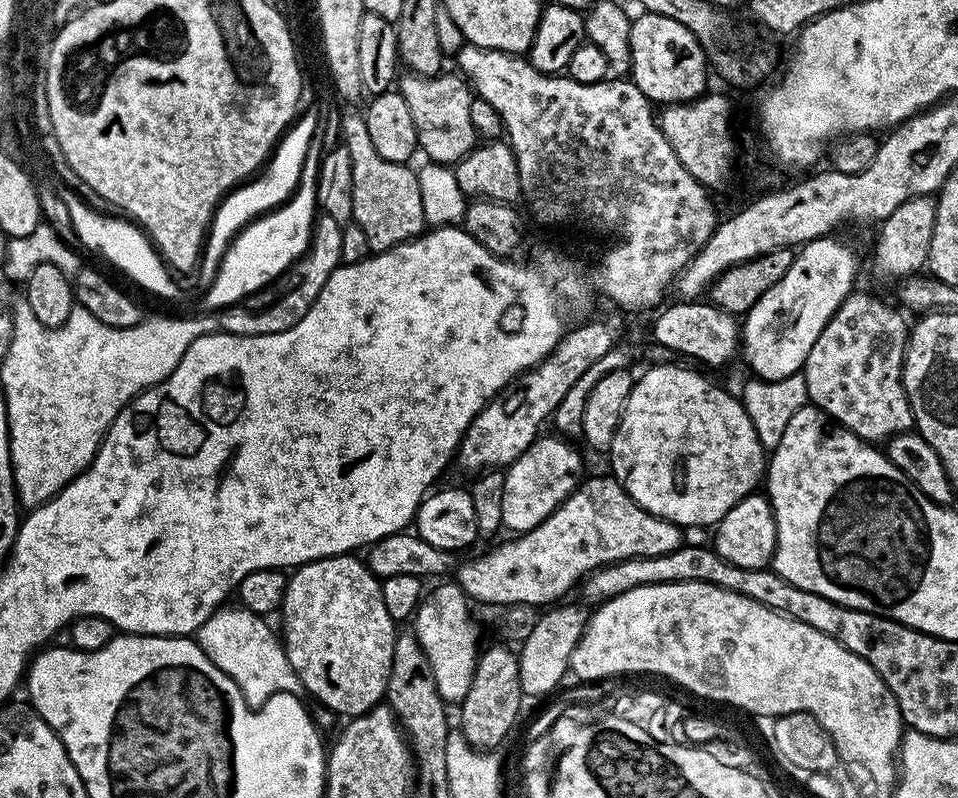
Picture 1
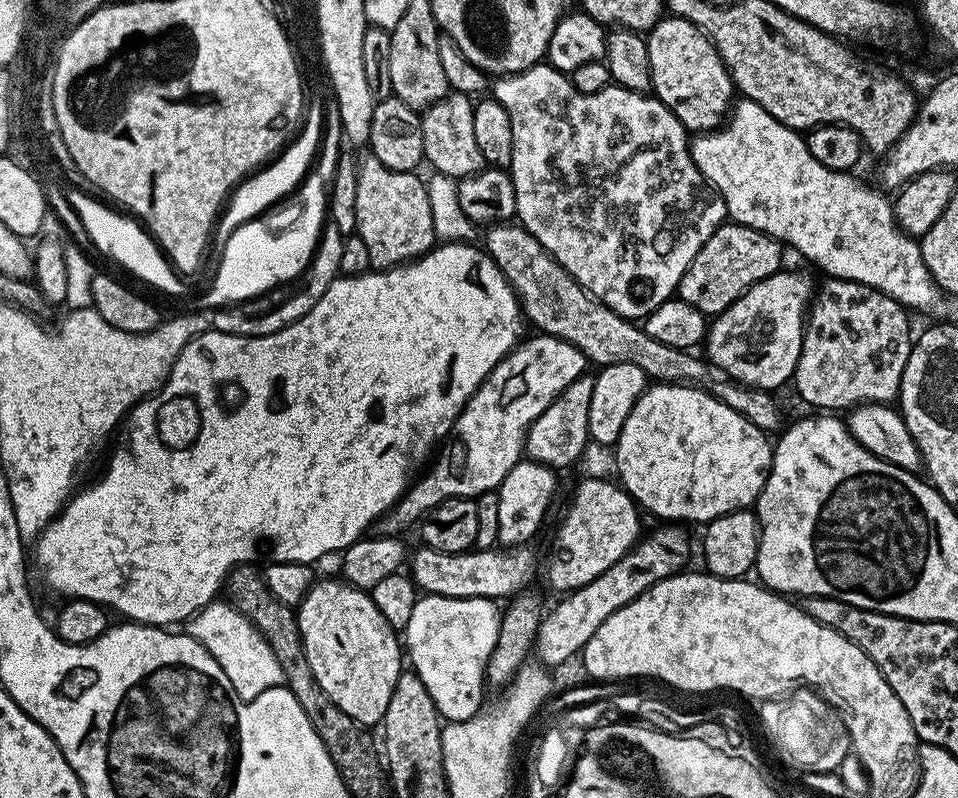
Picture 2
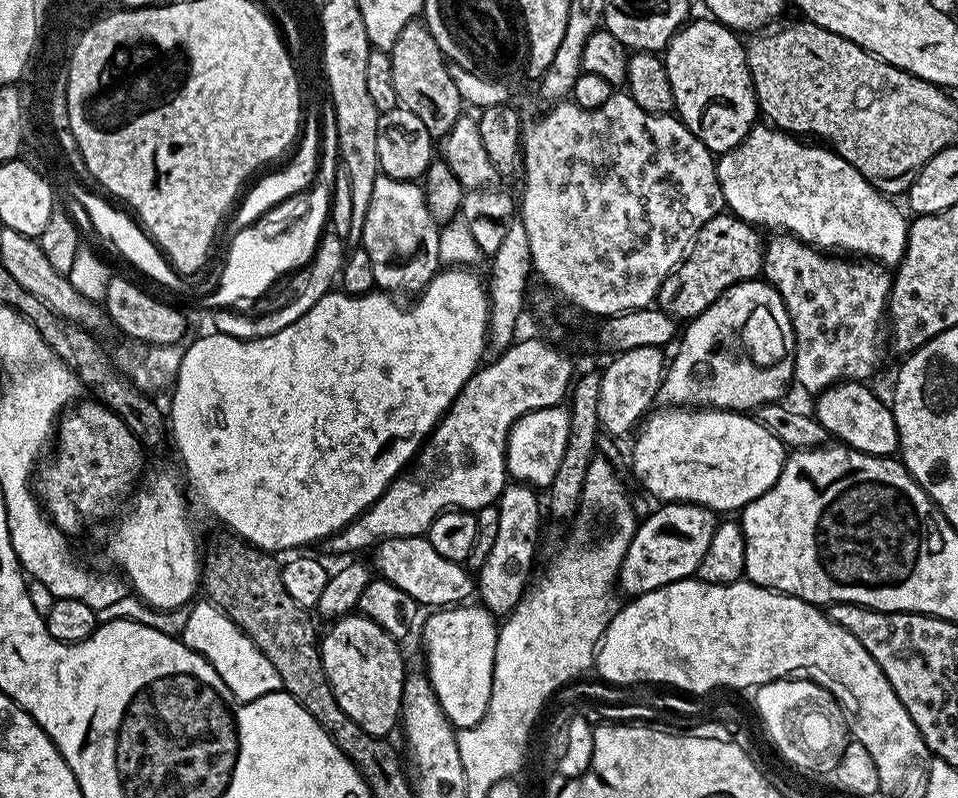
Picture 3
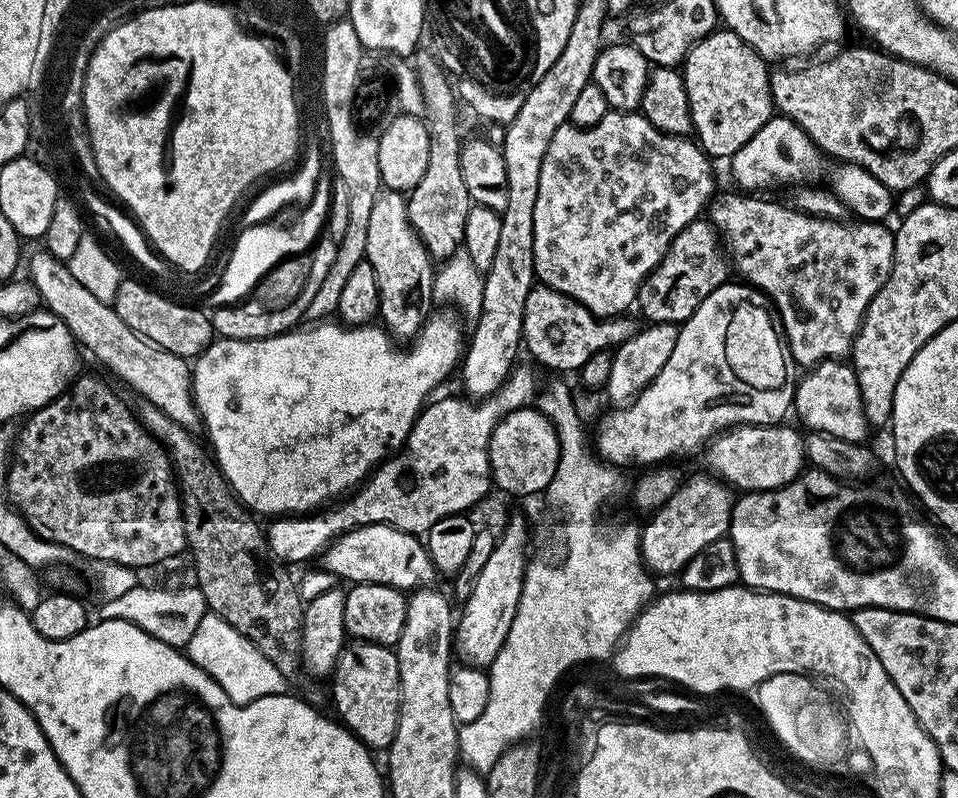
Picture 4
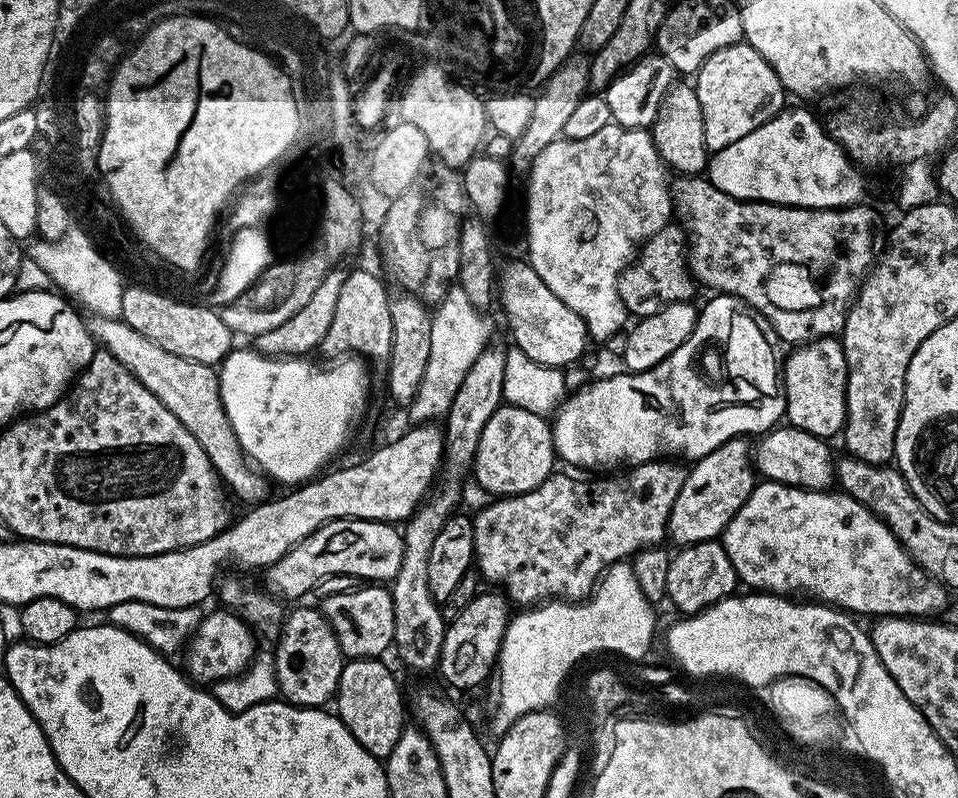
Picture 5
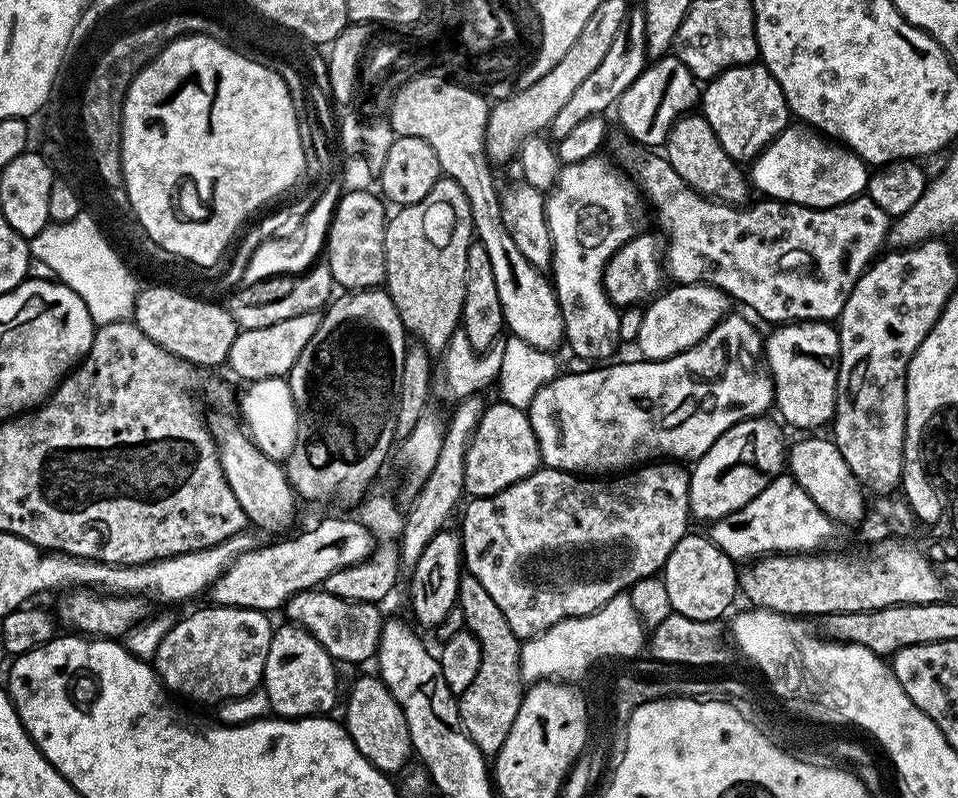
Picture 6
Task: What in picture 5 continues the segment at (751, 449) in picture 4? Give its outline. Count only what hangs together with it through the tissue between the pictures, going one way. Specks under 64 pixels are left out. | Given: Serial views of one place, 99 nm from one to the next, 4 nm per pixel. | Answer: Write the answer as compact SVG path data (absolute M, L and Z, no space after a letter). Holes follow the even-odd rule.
M777 426L759 437L760 445L754 448L754 468L761 477L775 484L797 488L828 490L834 484L834 455L828 449L827 439L810 434L801 428Z

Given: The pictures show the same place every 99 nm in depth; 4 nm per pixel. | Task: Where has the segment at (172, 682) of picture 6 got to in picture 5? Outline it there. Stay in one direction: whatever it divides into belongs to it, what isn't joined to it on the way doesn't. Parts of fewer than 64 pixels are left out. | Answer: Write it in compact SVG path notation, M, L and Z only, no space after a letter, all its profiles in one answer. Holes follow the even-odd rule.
M219 611L212 612L209 616L207 614L201 619L182 652L183 671L201 686L212 686L217 681L243 675L258 655L258 637L251 626L232 612Z

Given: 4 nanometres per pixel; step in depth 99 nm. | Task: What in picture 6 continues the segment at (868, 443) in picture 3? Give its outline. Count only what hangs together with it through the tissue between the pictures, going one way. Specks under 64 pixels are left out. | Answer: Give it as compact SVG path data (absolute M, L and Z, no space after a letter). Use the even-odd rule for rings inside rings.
M802 320L791 324L782 324L771 329L772 333L766 336L766 343L763 345L762 352L766 357L766 368L772 378L774 385L774 408L780 411L779 419L785 425L793 424L796 428L808 428L804 430L820 430L820 427L827 425L836 415L836 383L838 382L838 370L840 369L840 333L831 323L823 320Z

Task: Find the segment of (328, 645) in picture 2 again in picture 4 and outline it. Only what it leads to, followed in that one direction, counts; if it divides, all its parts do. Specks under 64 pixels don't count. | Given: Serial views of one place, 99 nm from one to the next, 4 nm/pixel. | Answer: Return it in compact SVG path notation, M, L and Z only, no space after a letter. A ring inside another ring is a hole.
M349 643L338 658L330 683L332 700L344 727L369 749L387 750L398 730L400 713L400 675L395 651L387 644Z

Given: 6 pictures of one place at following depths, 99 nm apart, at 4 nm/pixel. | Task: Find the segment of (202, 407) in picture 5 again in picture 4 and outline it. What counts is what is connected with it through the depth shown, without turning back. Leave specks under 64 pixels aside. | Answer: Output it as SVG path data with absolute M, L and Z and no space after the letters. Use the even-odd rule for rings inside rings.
M46 250L39 251L34 253L29 260L27 257L26 268L28 264L27 279L36 287L37 297L41 301L44 299L43 307L47 311L53 312L58 318L62 318L62 322L66 322L66 326L75 340L85 349L88 347L122 383L129 384L137 392L137 397L154 402L154 406L158 406L158 410L170 414L170 418L174 418L174 422L178 422L178 426L189 430L199 429L201 427L200 412L196 408L196 400L192 397L192 369L189 361L178 354L170 354L170 350L166 350L162 346L150 342L145 336L140 336L134 330L130 330L130 326L126 326L126 322L122 322L122 318L118 318L112 304L94 298L94 294L90 294L90 290L86 290L86 286L82 286L82 282L78 282L78 278L74 278L74 274L70 274L65 261L51 256Z

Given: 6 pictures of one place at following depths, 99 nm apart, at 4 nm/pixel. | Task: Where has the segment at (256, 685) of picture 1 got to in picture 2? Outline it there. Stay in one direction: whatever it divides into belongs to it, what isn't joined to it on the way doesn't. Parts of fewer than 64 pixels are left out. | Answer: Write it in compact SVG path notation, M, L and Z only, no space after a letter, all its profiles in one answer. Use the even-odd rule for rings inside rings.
M215 600L207 604L185 623L184 630L222 666L223 673L244 702L252 701L266 689L277 688L283 683L282 668L269 644L257 628L228 601Z

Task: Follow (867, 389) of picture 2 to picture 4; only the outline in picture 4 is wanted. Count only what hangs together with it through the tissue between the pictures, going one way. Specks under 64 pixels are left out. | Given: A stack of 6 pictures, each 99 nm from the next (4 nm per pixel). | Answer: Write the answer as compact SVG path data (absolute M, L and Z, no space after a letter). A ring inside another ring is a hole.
M756 194L736 195L740 196L717 195L707 209L707 219L719 232L735 275L737 272L743 283L763 292L772 301L791 359L807 370L824 360L847 357L874 294L890 278L896 241L893 229L888 229L884 222L847 224L844 218L811 216L795 206L787 208L772 200L759 200Z

